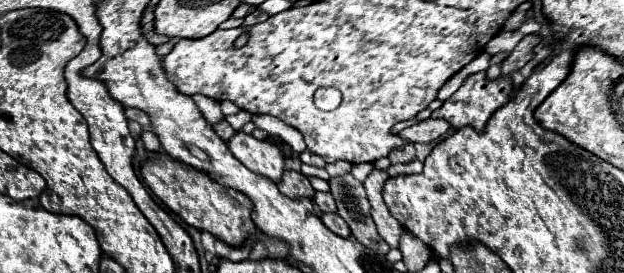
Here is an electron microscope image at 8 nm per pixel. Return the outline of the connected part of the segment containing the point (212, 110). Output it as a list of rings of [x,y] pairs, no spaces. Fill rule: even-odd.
[[[194,95],[194,101],[196,101],[196,105],[198,105],[198,109],[202,111],[202,115],[204,115],[204,119],[208,121],[208,123],[218,123],[218,121],[222,121],[222,111],[220,111],[220,103],[218,101],[214,101],[214,99],[210,99],[210,97],[202,97],[202,95]]]

